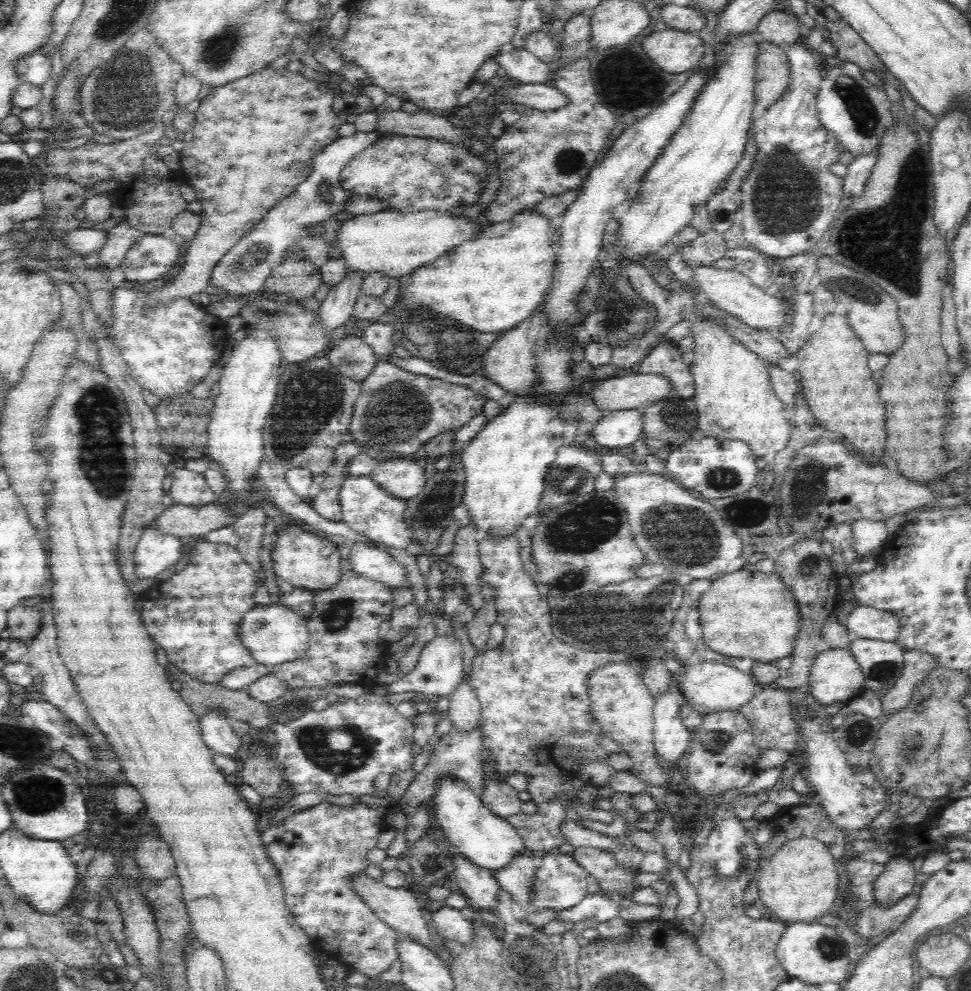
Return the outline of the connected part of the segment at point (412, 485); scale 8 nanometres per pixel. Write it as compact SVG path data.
M388 460L376 466L370 478L390 496L410 500L418 496L427 480L425 470L412 460Z

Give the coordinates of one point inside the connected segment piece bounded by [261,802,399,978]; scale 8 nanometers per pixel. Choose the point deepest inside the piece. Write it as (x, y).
(315, 852)

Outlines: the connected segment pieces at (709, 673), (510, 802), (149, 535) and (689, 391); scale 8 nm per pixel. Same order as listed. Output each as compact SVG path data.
M702 662L684 664L678 676L678 686L688 704L702 715L726 710L740 710L752 700L760 687L751 673L745 674L726 662Z
M501 779L485 785L481 800L488 811L506 820L521 813L521 804L523 803L518 797L518 791Z
M150 522L134 552L136 578L154 578L166 568L180 566L185 558L181 539L171 534L162 534Z
M660 341L638 364L640 374L658 374L673 384L673 396L693 398L694 383L690 366L684 364L675 345Z

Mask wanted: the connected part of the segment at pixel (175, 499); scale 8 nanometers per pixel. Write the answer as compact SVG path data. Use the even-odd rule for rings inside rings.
M186 468L174 470L170 474L172 477L172 486L170 486L169 495L172 498L172 504L180 506L206 506L219 500L206 485L204 474L197 474Z

